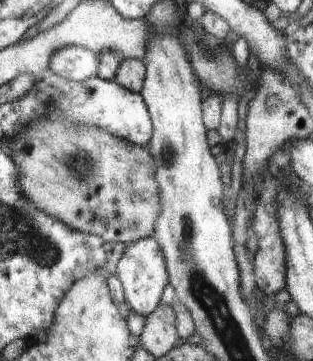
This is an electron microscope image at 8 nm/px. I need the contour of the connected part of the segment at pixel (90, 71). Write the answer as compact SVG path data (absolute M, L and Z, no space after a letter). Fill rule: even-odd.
M84 46L66 48L52 58L51 71L74 82L86 82L99 75L100 56L95 50Z

